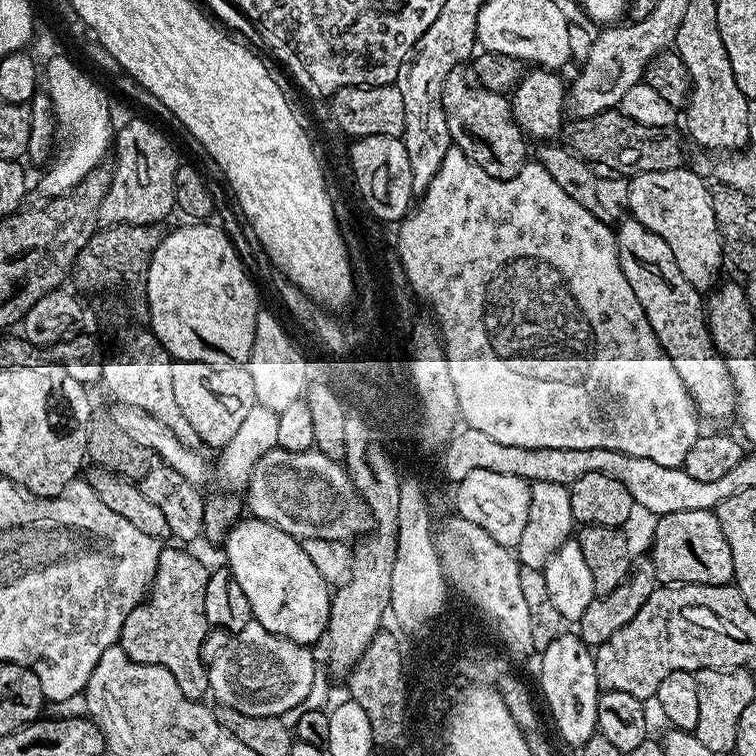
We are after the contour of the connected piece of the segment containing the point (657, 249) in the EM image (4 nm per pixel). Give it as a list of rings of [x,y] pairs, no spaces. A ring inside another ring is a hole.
[[[631,218],[619,221],[614,235],[622,274],[626,274],[626,282],[630,282],[630,290],[634,290],[634,298],[638,298],[658,338],[660,349],[672,360],[674,370],[678,370],[678,378],[682,378],[686,390],[696,401],[699,415],[705,421],[724,420],[727,416],[731,417],[736,411],[734,382],[730,378],[727,360],[712,346],[712,336],[708,333],[706,304],[701,293],[690,282],[686,282],[686,278],[682,278],[682,270],[678,270],[678,262],[674,262],[674,254],[661,236],[646,230],[646,226],[642,226],[637,220]]]

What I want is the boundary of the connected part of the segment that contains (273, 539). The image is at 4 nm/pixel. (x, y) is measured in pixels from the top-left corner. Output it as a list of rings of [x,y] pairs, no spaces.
[[[244,518],[228,532],[226,547],[228,547],[226,567],[234,574],[234,578],[238,578],[238,586],[242,586],[246,602],[250,602],[252,607],[252,618],[255,623],[266,626],[270,634],[290,638],[290,642],[316,646],[319,640],[321,643],[325,639],[328,615],[332,609],[330,585],[322,574],[318,574],[318,566],[310,562],[310,554],[306,554],[303,543],[297,537],[286,534],[286,530],[265,520]]]

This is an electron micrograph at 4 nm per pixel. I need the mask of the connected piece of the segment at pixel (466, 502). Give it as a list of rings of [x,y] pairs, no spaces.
[[[470,470],[470,474],[459,480],[455,488],[459,519],[482,526],[482,530],[486,530],[494,542],[507,548],[515,549],[516,544],[522,542],[522,530],[530,518],[532,489],[529,481],[514,474],[498,474],[494,470]]]

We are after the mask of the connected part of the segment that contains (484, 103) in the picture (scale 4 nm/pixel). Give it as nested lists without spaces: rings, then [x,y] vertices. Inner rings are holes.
[[[455,68],[442,86],[442,110],[446,110],[446,126],[453,145],[470,158],[486,174],[499,180],[514,178],[529,163],[528,144],[523,132],[512,116],[509,97],[502,92],[486,90],[477,84],[471,71]]]

